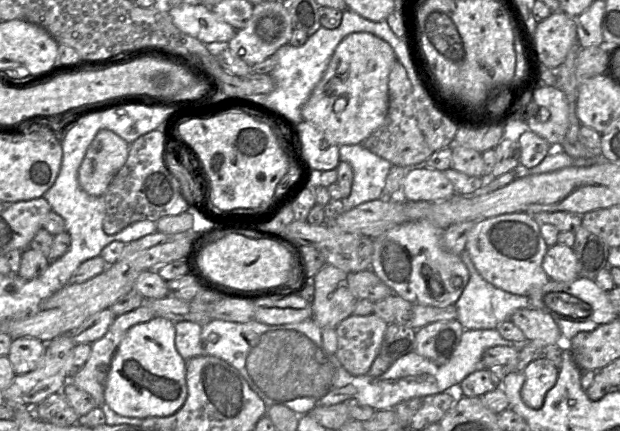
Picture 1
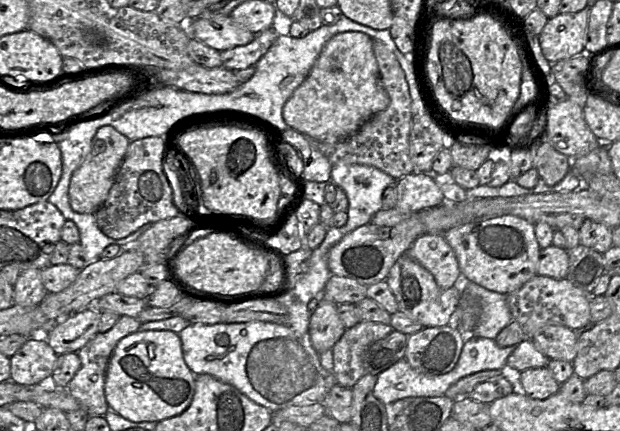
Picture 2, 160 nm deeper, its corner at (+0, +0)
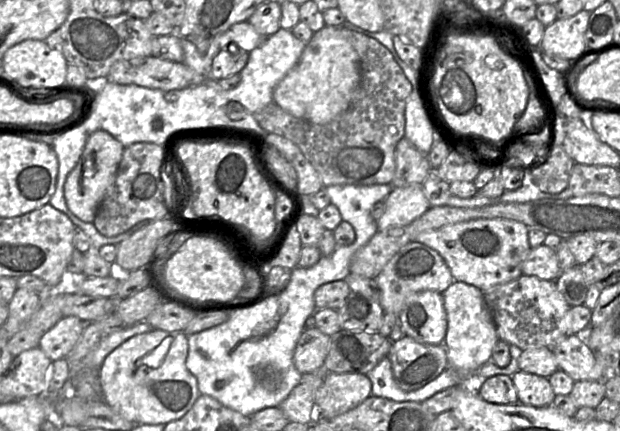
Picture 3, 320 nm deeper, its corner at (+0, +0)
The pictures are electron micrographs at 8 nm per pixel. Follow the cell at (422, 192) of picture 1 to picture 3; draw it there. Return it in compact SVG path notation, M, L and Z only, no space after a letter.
M422 185L393 188L385 199L385 212L377 221L378 231L408 225L429 208Z

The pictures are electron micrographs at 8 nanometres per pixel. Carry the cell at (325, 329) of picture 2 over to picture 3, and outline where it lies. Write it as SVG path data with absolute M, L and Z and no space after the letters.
M315 326L303 331L293 354L294 365L302 375L323 370L330 337Z

